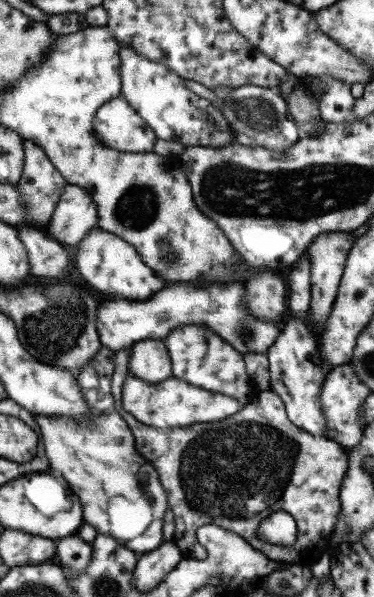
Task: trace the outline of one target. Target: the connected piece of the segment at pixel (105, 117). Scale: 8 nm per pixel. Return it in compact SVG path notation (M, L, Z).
M122 98L103 103L92 118L95 139L110 149L127 153L152 152L157 140L145 121Z

